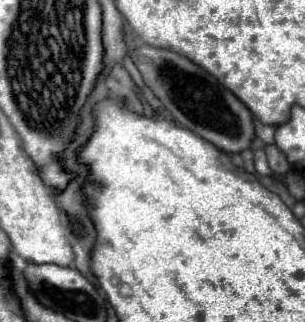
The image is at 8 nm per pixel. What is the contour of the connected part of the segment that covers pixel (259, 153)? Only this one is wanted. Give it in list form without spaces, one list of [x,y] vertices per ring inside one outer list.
[[[255,150],[255,170],[257,174],[261,176],[269,176],[271,170],[269,170],[269,164],[267,164],[267,156],[263,150]]]

